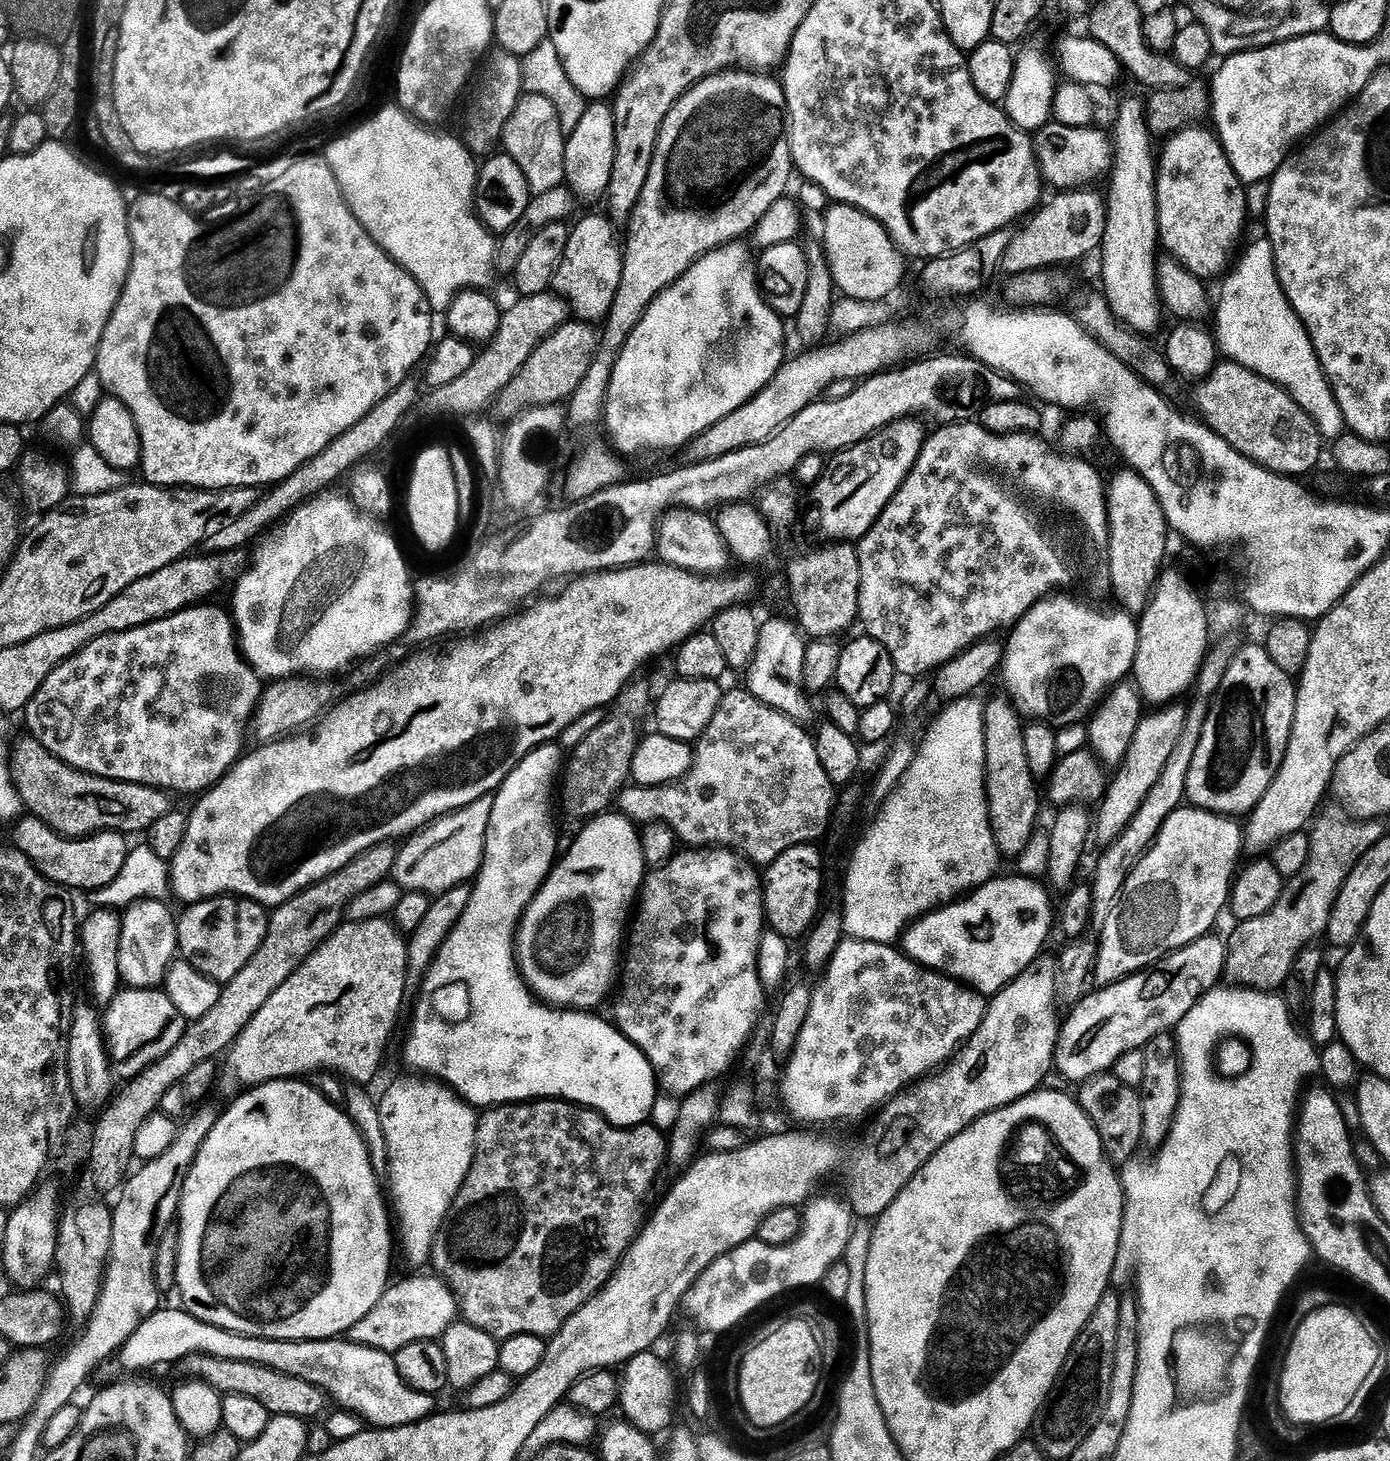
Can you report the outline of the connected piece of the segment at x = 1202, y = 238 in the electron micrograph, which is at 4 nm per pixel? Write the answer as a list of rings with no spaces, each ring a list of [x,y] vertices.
[[[1185,126],[1167,137],[1168,145],[1158,156],[1156,174],[1156,222],[1160,225],[1159,243],[1169,257],[1179,260],[1187,272],[1199,276],[1201,280],[1211,281],[1211,276],[1223,273],[1229,267],[1228,259],[1244,232],[1248,220],[1248,196],[1246,185],[1234,174],[1228,155],[1220,144],[1215,131]]]

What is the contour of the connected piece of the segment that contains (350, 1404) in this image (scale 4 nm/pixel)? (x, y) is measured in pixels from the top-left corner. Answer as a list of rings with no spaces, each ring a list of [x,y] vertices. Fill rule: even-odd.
[[[338,1340],[328,1343],[332,1344],[321,1345],[316,1351],[314,1360],[309,1363],[309,1370],[344,1372],[344,1376],[356,1376],[356,1380],[348,1380],[348,1384],[344,1384],[344,1392],[340,1392],[340,1399],[335,1402],[339,1407],[359,1417],[364,1416],[371,1427],[386,1429],[414,1426],[435,1413],[435,1397],[412,1387],[403,1376],[399,1363],[396,1364],[388,1352],[374,1352],[370,1348],[356,1344],[340,1344],[344,1342]]]

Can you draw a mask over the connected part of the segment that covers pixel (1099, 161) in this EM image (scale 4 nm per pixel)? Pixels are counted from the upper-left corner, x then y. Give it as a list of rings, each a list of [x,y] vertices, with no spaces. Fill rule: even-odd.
[[[1051,122],[1034,136],[1036,163],[1040,166],[1040,175],[1056,187],[1056,190],[1084,190],[1099,176],[1109,175],[1114,159],[1114,145],[1107,135],[1104,136],[1096,126],[1071,128],[1057,122]]]

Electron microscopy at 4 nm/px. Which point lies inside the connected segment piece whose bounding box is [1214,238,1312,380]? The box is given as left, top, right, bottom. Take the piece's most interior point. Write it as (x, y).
(1255, 323)

